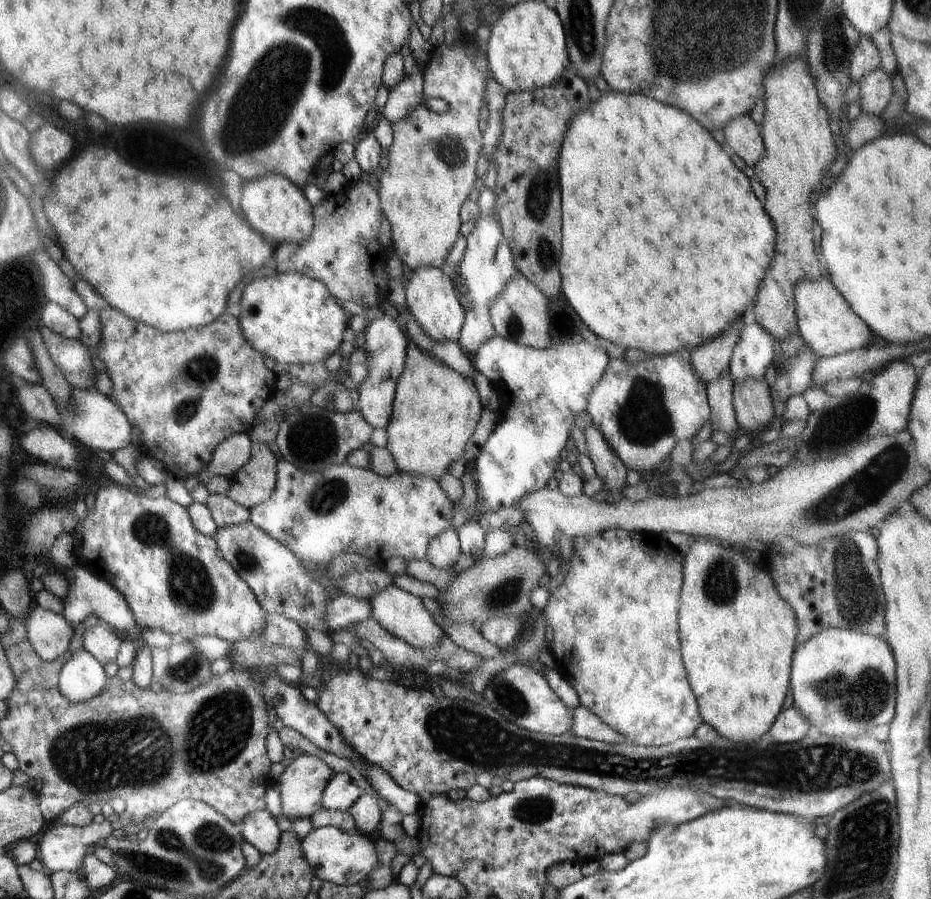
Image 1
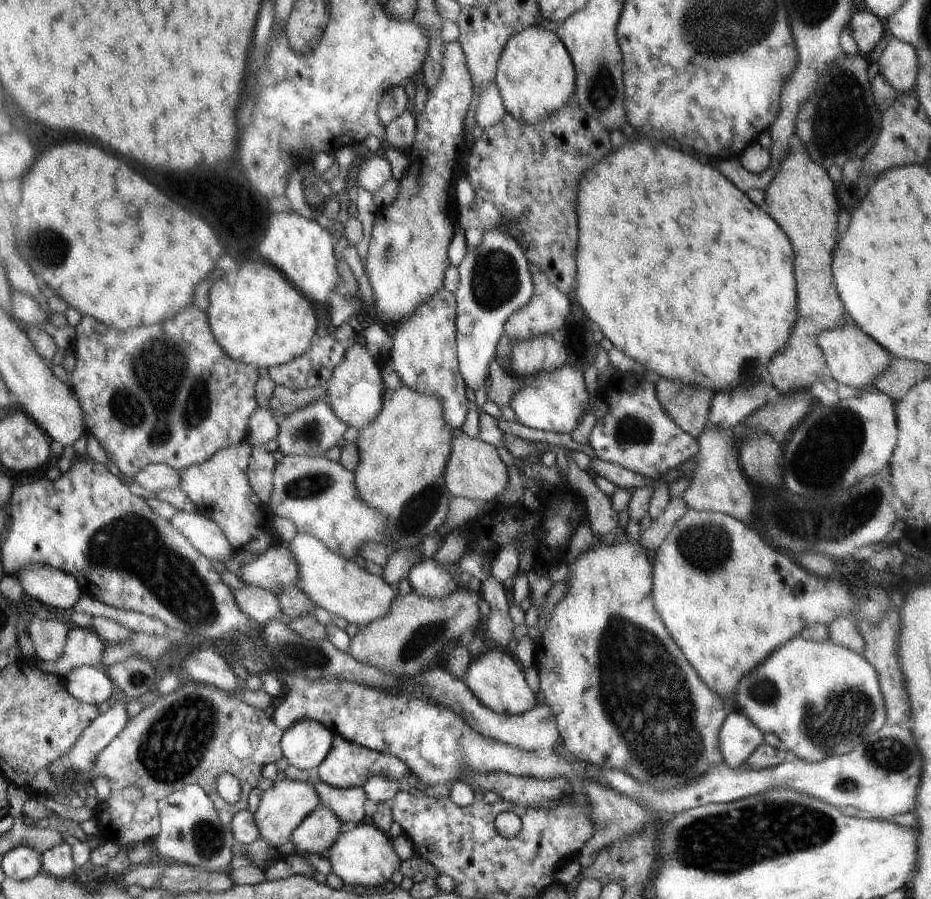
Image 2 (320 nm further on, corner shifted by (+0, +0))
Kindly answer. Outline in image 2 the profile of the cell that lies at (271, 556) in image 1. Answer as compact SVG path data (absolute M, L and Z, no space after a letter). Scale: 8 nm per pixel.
M178 511L169 521L200 554L212 562L218 563L238 556L236 547L222 534L220 527L213 520L206 518L203 512Z

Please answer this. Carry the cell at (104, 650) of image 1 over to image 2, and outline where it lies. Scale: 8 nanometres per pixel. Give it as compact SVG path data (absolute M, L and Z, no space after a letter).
M70 626L62 656L55 661L36 659L34 665L43 673L52 673L63 678L82 665L101 667L100 659L106 645L90 628Z

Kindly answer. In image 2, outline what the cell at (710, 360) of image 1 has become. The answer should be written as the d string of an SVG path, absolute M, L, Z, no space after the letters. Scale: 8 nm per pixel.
M668 379L658 380L653 387L664 412L686 434L697 439L706 429L714 393Z

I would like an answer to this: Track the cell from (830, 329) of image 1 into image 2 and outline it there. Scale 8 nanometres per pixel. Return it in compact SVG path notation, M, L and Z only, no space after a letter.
M845 325L838 330L822 331L817 336L817 341L823 350L828 371L840 386L846 384L860 391L862 386L873 384L873 381L880 377L891 363L891 354L856 325Z

